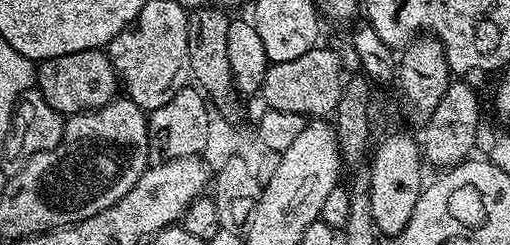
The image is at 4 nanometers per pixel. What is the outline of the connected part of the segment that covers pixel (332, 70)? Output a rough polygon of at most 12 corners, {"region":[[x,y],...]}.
{"region":[[316,46],[268,67],[267,108],[327,118],[342,97],[338,54]]}

